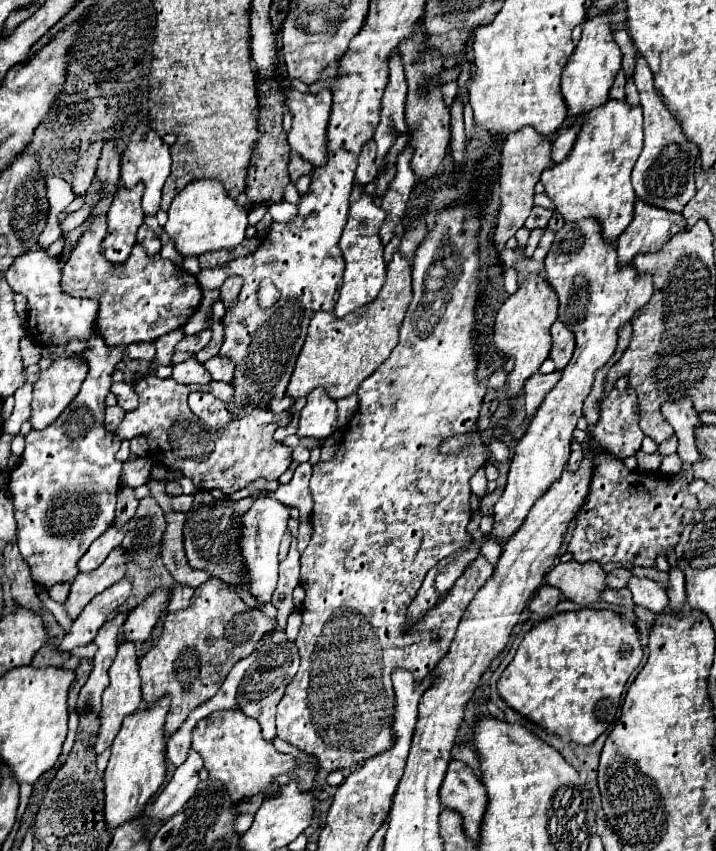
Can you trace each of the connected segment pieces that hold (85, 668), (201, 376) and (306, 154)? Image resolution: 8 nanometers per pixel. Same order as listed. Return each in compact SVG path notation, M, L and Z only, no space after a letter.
M81 659L81 663L79 663L79 667L77 667L77 679L73 681L73 685L71 685L71 689L69 689L69 709L73 711L75 709L75 703L77 703L77 695L79 695L79 691L81 691L81 687L85 685L85 681L87 681L87 677L91 675L91 671L93 671L93 665L91 665L91 661L89 659Z
M191 357L191 359L173 367L173 379L177 383L185 383L185 385L193 385L193 383L205 385L211 381L211 375L205 369L205 365L201 365L195 357Z
M289 89L285 97L285 105L293 115L293 127L289 131L291 149L297 155L301 155L305 161L313 163L315 167L325 165L325 139L327 139L327 121L331 115L331 89L323 89L317 95Z

